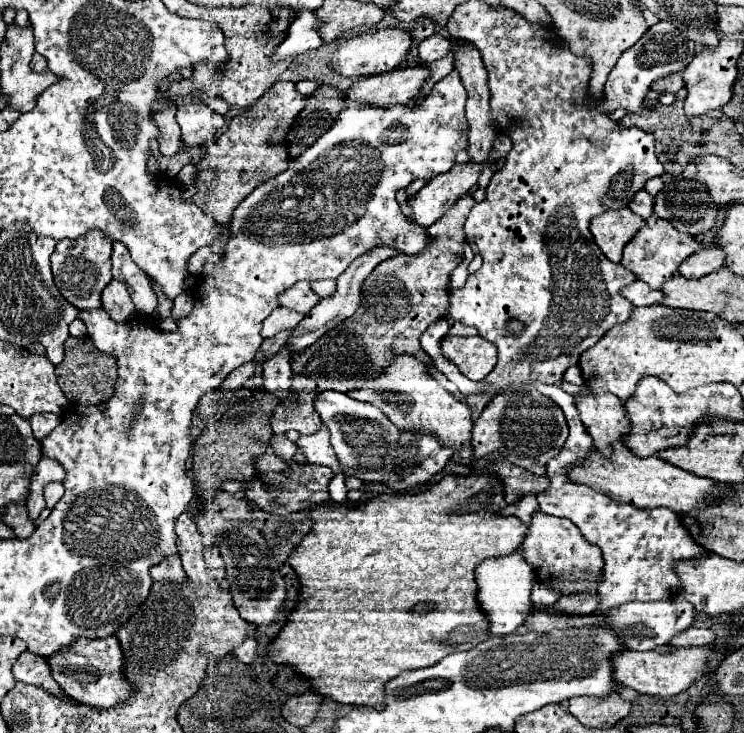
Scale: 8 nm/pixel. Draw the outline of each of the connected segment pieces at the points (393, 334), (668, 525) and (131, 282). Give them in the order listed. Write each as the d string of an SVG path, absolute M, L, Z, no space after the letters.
M471 193L461 195L453 207L439 219L435 221L431 227L427 227L427 235L431 237L431 245L427 245L421 253L417 255L397 255L391 259L381 261L373 273L365 279L363 287L361 287L361 305L355 311L355 315L351 315L349 319L345 319L339 327L335 327L335 331L331 331L331 335L325 335L323 339L319 339L319 343L313 343L305 353L295 353L293 355L293 383L297 387L297 409L295 411L287 411L285 405L277 405L273 409L271 415L271 429L273 433L285 433L285 431L297 431L299 435L311 435L321 427L321 419L313 407L313 399L319 391L323 389L335 389L335 391L347 391L351 387L355 387L355 383L359 379L371 379L371 375L377 375L379 371L383 371L383 367L387 367L387 363L391 363L391 359L395 355L419 355L419 359L423 359L427 363L429 355L421 349L419 345L419 337L421 333L437 319L441 319L443 315L447 315L447 307L449 307L449 275L451 271L459 265L459 257L463 255L463 243L465 243L465 233L463 233L463 223L471 211L471 207L475 205L475 199Z
M529 383L529 385L535 385L543 395L559 403L569 423L569 437L563 451L547 463L549 487L537 495L537 501L543 513L571 519L579 527L581 535L589 543L601 549L603 571L601 571L601 581L597 589L597 593L601 595L599 611L605 611L605 609L611 609L629 601L669 599L679 589L679 581L673 569L675 563L681 559L697 557L699 553L705 553L705 549L693 543L683 523L679 523L677 513L667 507L639 509L631 503L613 501L611 497L587 485L569 483L565 477L567 465L581 463L583 457L595 449L591 443L591 437L587 435L579 419L579 411L575 407L575 399L569 393L565 393L559 385L543 385L543 383Z
M115 241L113 243L113 255L111 255L111 271L113 271L113 279L119 279L127 285L131 299L135 303L135 307L141 313L151 315L157 307L157 295L151 289L151 281L149 277L137 267L137 263L133 263L133 259L129 257L127 247L123 247L123 243Z

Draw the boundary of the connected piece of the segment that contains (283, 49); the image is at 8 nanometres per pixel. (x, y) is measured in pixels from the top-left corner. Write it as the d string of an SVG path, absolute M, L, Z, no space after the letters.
M303 11L291 23L287 39L279 45L279 51L275 53L275 61L283 61L291 55L303 55L307 51L319 49L323 45L319 27L321 21L315 17L315 11Z

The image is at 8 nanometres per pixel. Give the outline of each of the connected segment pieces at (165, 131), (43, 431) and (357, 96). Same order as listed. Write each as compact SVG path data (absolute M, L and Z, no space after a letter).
M165 105L163 111L153 115L155 125L159 127L159 153L165 157L171 157L181 151L181 131L175 121L177 105Z
M35 413L35 415L29 417L29 421L31 421L33 437L37 441L41 441L43 437L47 437L61 423L61 419L57 415L53 415L53 413Z
M407 67L359 79L345 93L345 101L349 107L407 105L419 95L423 81L427 81L427 75L427 67Z

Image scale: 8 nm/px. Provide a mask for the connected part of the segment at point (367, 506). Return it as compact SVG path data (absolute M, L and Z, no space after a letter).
M447 475L439 483L433 483L421 493L381 493L365 503L345 507L345 505L317 505L309 511L309 519L313 521L311 531L303 537L303 541L297 545L297 549L289 555L289 565L295 569L299 579L299 597L295 609L289 613L283 629L277 633L277 637L271 641L263 657L267 657L273 663L289 665L293 671L297 671L301 677L305 677L311 687L337 703L345 705L367 705L367 707L379 707L383 703L383 687L389 679L397 677L401 671L407 669L423 669L439 663L445 655L455 651L469 651L477 643L489 637L487 631L487 619L477 607L475 599L475 567L479 561L487 557L501 557L511 555L523 541L527 527L515 519L515 517L497 517L497 511L505 507L503 499L503 485L499 485L499 479L493 475L467 475L467 477L453 477Z

